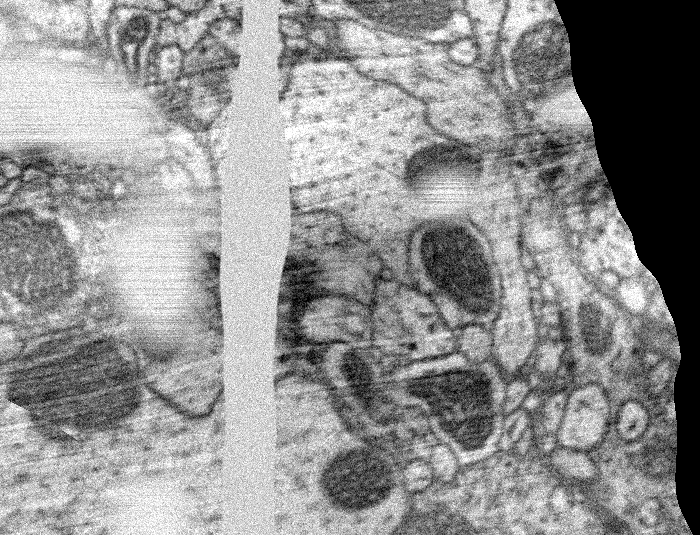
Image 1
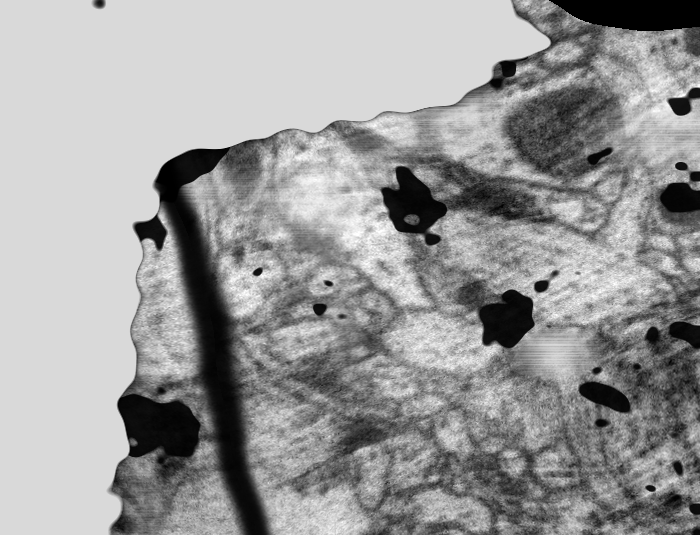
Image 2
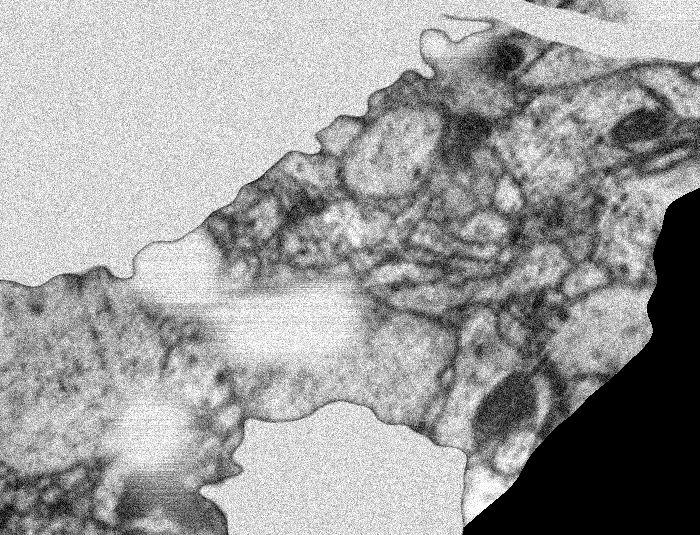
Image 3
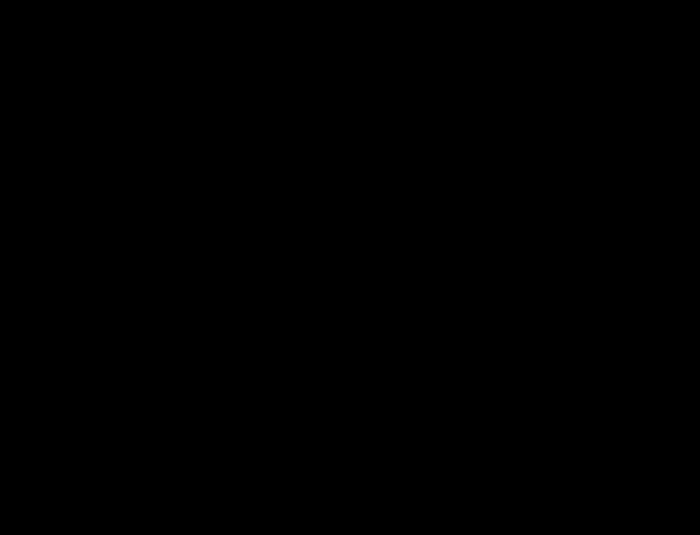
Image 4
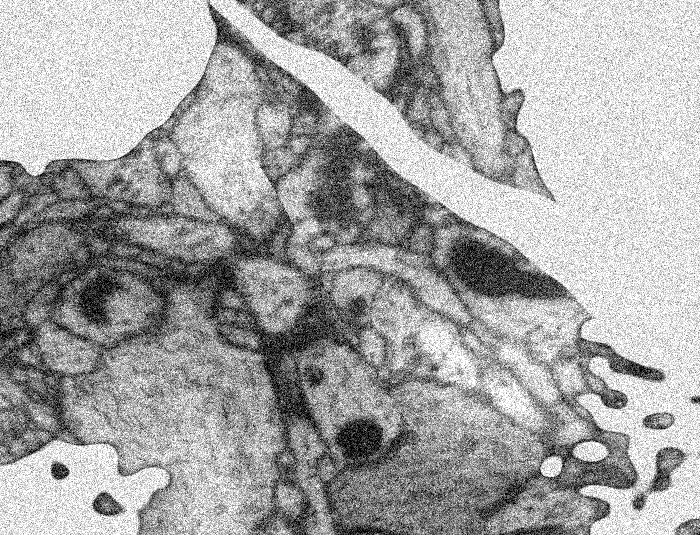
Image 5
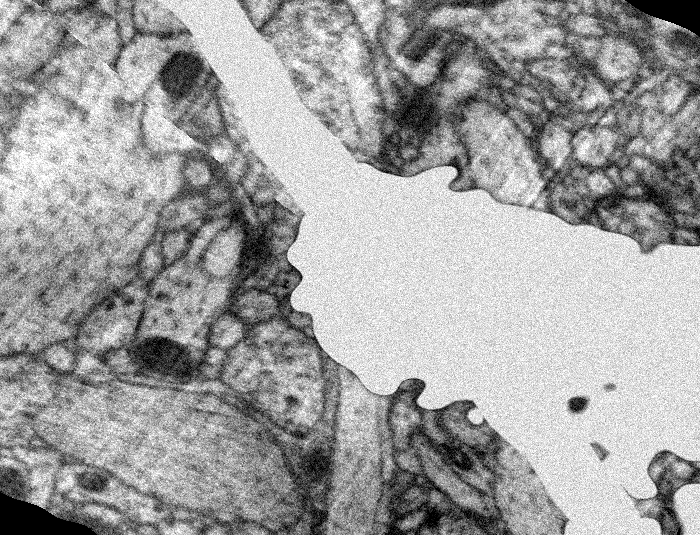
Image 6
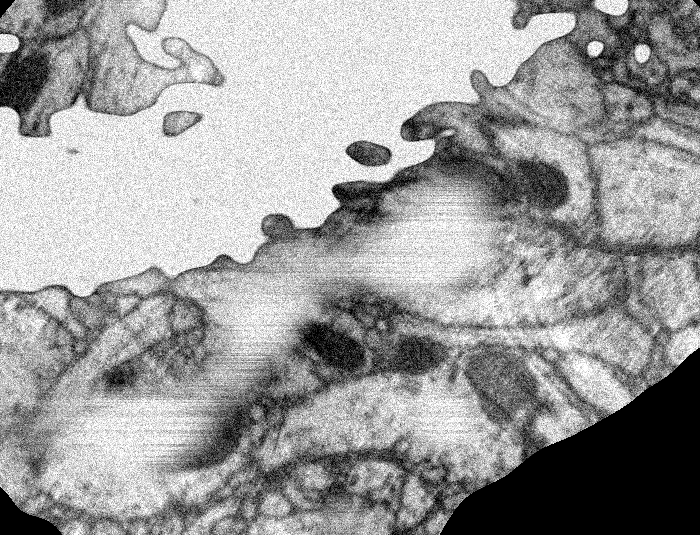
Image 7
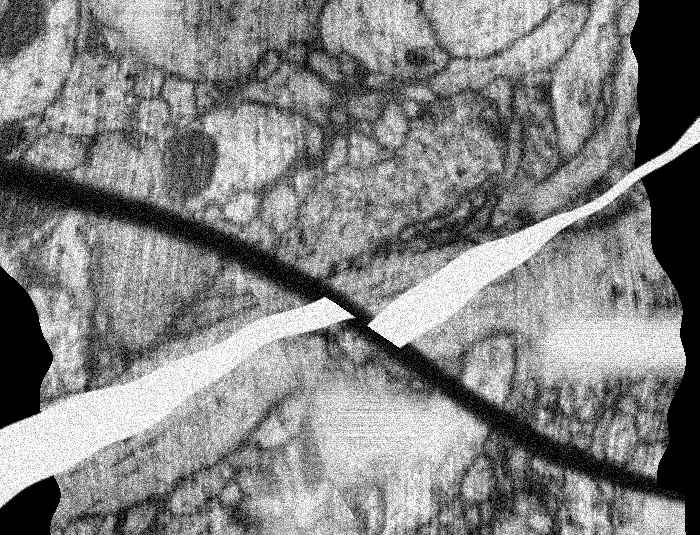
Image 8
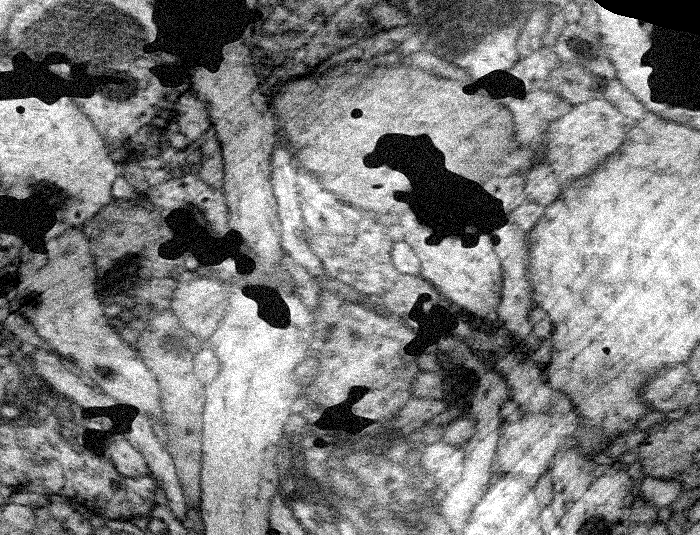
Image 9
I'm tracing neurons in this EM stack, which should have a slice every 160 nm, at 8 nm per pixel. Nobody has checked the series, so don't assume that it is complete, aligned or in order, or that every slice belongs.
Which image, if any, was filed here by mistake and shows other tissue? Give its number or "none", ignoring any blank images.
1

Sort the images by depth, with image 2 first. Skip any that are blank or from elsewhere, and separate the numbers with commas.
2, 3, 7, 6, 8, 9, 5

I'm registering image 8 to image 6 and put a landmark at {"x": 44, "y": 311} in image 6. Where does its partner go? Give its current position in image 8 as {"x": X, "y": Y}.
{"x": 194, "y": 23}

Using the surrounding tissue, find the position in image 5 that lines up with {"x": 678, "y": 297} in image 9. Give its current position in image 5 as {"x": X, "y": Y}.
{"x": 129, "y": 391}

